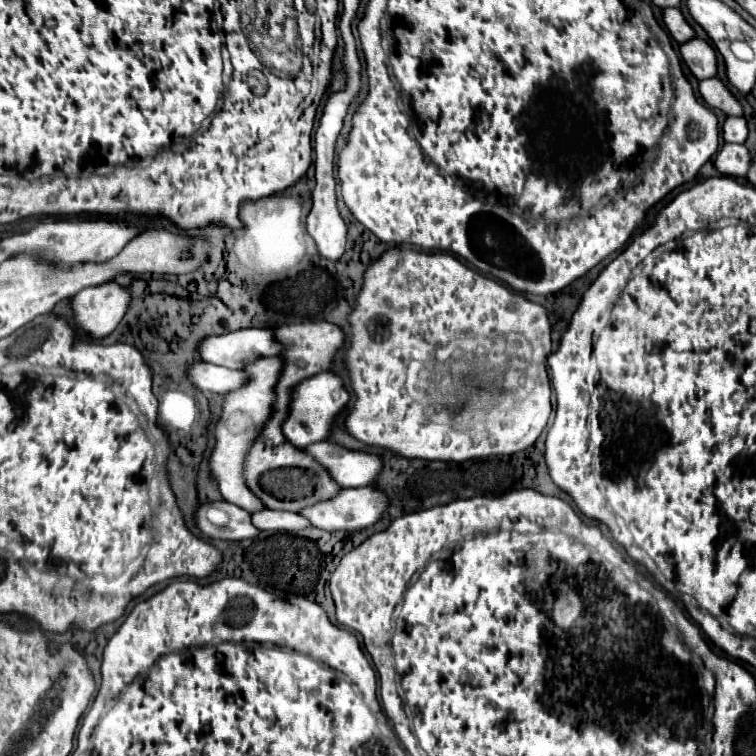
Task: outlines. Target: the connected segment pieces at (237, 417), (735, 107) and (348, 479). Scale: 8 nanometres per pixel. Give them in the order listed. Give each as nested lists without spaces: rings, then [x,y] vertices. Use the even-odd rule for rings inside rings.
[[[263,357],[263,359],[255,361],[255,363],[251,363],[247,373],[251,375],[253,381],[249,381],[247,387],[239,389],[239,393],[229,393],[225,397],[223,415],[221,415],[221,421],[217,423],[217,433],[215,433],[217,443],[215,443],[215,449],[213,449],[211,459],[209,459],[211,477],[215,477],[223,499],[227,499],[229,503],[239,505],[241,509],[247,509],[251,513],[265,509],[265,505],[247,487],[247,483],[243,479],[243,467],[245,467],[243,463],[247,459],[249,449],[253,447],[253,441],[255,441],[259,429],[273,415],[273,409],[275,409],[275,403],[277,403],[275,385],[277,385],[283,369],[285,369],[285,361],[281,357]]]
[[[713,77],[713,79],[701,81],[699,83],[699,93],[709,107],[721,109],[723,113],[727,113],[731,117],[743,115],[743,105],[739,103],[739,99],[731,93],[731,89],[721,79]]]
[[[331,441],[315,443],[311,447],[305,447],[305,451],[311,453],[341,487],[375,485],[383,471],[381,455],[351,451]]]

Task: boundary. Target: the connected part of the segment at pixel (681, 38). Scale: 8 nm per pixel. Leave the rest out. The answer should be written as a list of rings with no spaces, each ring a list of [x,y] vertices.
[[[665,9],[663,11],[663,21],[665,21],[665,27],[667,27],[669,35],[675,41],[687,43],[689,39],[695,39],[695,29],[689,25],[687,17],[683,15],[683,11],[679,11],[679,9]]]

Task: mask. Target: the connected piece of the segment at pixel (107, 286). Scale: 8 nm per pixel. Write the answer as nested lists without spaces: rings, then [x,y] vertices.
[[[109,281],[97,287],[87,287],[73,297],[73,309],[79,327],[91,337],[101,339],[109,335],[131,307],[131,293],[127,287]]]

